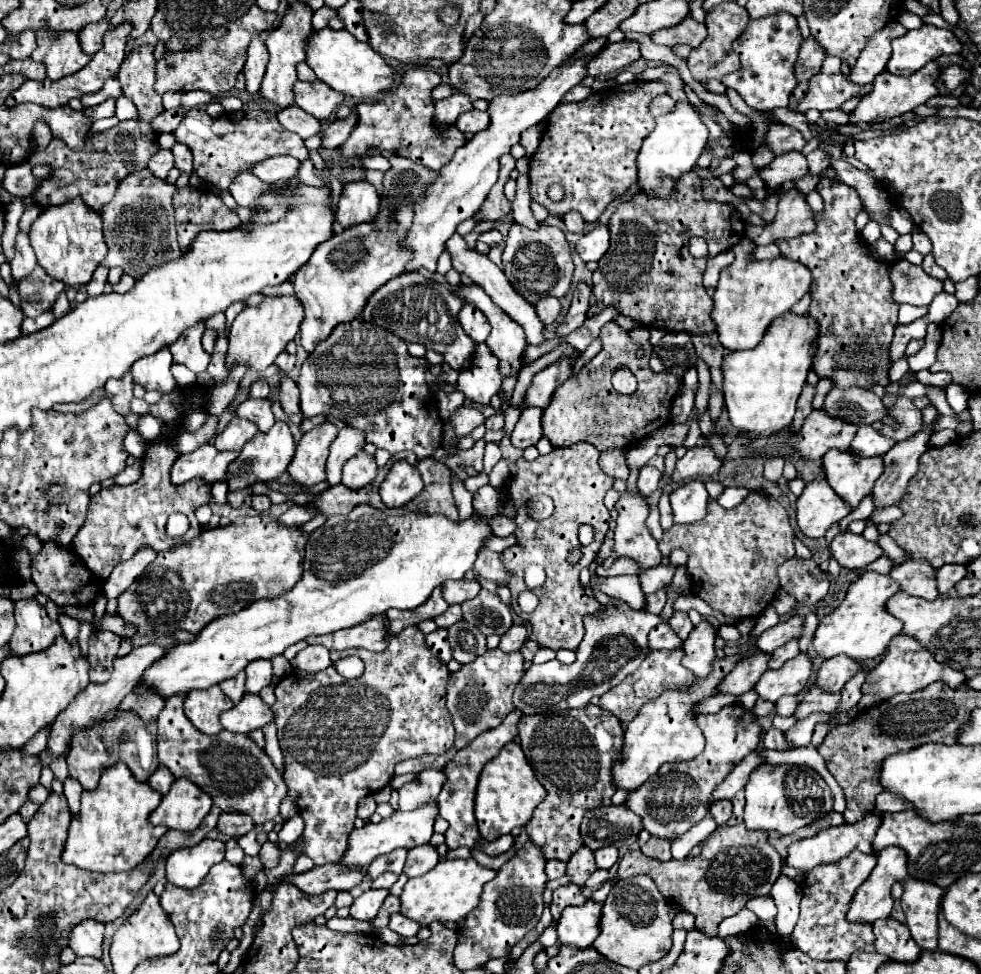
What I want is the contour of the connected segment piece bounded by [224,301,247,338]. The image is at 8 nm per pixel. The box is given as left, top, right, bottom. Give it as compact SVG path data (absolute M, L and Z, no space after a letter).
M235 302L231 304L228 309L225 311L226 316L226 328L224 331L224 335L226 338L228 338L230 333L230 327L231 323L234 321L236 316L245 308L247 305L245 303L241 302Z

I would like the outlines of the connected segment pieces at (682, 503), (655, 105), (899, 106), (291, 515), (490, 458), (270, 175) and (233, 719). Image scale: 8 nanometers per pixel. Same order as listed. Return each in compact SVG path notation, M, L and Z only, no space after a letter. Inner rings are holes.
M695 479L683 483L679 489L671 493L671 507L675 515L675 523L695 523L705 517L705 509L709 503L709 493L703 481Z
M659 95L659 97L655 97L655 99L651 101L649 111L651 111L653 117L659 117L659 115L663 115L663 113L667 113L667 111L673 111L673 107L675 107L675 101L673 101L669 95Z
M931 61L929 65L925 65L923 69L919 69L917 73L911 73L907 77L901 77L901 75L893 75L889 71L885 73L879 73L875 77L875 89L861 99L861 103L857 105L857 109L851 113L851 121L857 123L857 121L863 121L863 123L871 123L873 119L889 119L889 117L899 117L903 113L909 113L911 109L915 109L917 105L923 105L927 103L927 99L939 95L939 89L935 85L935 81L939 79L941 75L941 65Z
M293 505L289 511L285 511L281 517L279 517L279 521L283 523L283 525L303 525L303 523L307 523L307 521L311 521L313 517L315 517L315 509L313 507L309 507L307 509L307 505Z
M487 443L487 447L485 447L485 473L489 475L491 473L491 469L493 469L493 465L497 463L501 459L501 449L499 449L499 445L497 443Z
M269 157L267 161L259 161L253 165L251 173L259 177L263 183L275 183L275 181L289 181L299 171L299 161L295 157Z
M247 693L241 703L221 715L221 723L227 731L249 735L255 729L263 729L273 721L273 711L263 703L259 695Z

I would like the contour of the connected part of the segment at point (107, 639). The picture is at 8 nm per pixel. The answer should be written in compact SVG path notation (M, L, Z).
M95 629L89 637L89 679L91 683L105 683L113 671L113 659L117 657L121 637L111 631Z

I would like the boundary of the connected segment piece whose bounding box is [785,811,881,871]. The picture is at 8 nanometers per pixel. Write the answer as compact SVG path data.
M867 813L861 821L855 821L855 823L843 823L843 825L835 825L835 827L827 827L823 831L819 831L815 837L811 839L801 839L801 841L795 841L789 849L787 849L787 859L785 859L785 865L791 865L799 871L811 871L815 865L821 865L821 863L833 863L833 861L839 861L841 857L845 857L847 853L851 853L853 849L859 849L863 853L875 853L873 851L873 837L875 837L875 831L879 829L879 823L881 823L881 815L877 813Z

